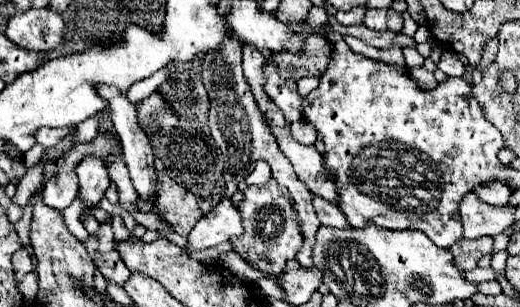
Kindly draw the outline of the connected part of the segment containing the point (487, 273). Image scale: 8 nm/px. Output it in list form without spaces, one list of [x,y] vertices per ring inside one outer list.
[[[475,267],[475,269],[471,269],[471,271],[465,271],[463,277],[467,277],[467,281],[471,281],[471,283],[481,283],[481,281],[491,281],[491,279],[495,279],[495,271],[493,271],[491,267],[489,267],[489,269]]]

